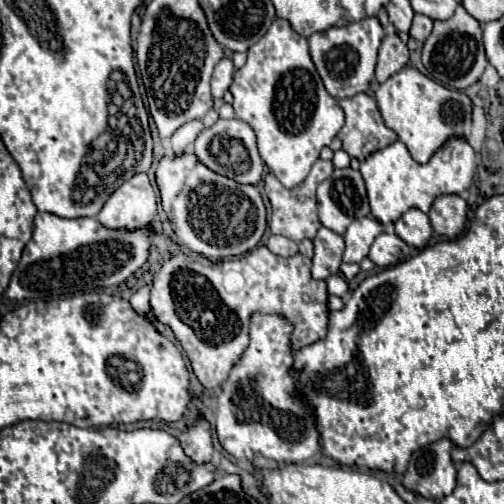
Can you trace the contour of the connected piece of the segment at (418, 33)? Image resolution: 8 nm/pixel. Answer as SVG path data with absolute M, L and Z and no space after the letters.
M415 15L409 35L411 35L413 39L417 39L417 41L423 43L423 41L429 37L431 29L433 29L433 21L431 21L429 17L425 17L425 15Z

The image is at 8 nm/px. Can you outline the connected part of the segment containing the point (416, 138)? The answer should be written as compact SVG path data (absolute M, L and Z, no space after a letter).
M411 65L381 83L375 99L381 109L381 117L385 117L385 125L397 133L411 157L419 163L427 163L449 137L469 137L471 133L471 99L463 91L447 89L435 83Z

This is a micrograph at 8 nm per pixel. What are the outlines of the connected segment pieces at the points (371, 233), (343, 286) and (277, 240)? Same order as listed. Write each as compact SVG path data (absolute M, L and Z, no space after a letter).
M371 215L353 221L349 225L347 233L343 235L343 239L345 239L343 261L345 263L361 263L361 259L367 257L367 253L371 249L371 243L375 241L375 237L381 231L383 231L383 225Z
M333 275L327 279L327 287L329 287L329 293L331 295L337 295L337 297L345 297L347 295L347 283L341 275Z
M271 235L269 241L267 241L267 247L275 253L275 255L281 255L281 257L291 257L291 255L297 255L297 243L287 239L287 237L281 237L281 235Z

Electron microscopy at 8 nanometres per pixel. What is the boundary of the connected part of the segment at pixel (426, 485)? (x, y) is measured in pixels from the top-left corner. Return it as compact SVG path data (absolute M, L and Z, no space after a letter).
M441 439L417 449L403 473L403 485L427 499L441 499L445 493L439 487L437 477L441 477L445 467L453 463L451 447L453 443L449 439Z

